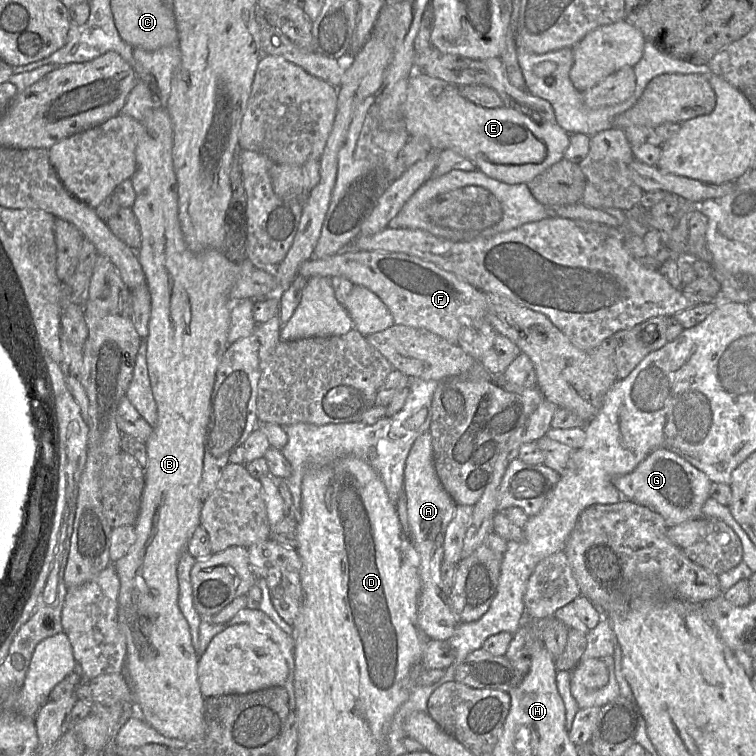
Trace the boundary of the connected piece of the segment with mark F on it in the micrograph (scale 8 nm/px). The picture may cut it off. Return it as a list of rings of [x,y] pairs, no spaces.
[[[387,251],[341,252],[302,262],[297,274],[309,279],[314,276],[345,277],[354,285],[374,292],[393,316],[394,324],[428,330],[447,341],[458,344],[460,329],[474,319],[485,319],[486,293],[439,266],[404,253]]]

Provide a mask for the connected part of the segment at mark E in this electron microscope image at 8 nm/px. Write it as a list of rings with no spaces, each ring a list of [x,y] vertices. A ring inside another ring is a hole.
[[[413,71],[401,109],[410,138],[423,137],[434,150],[451,150],[471,160],[482,173],[507,184],[527,184],[564,157],[570,134],[556,122],[536,122],[506,105],[484,108],[461,95],[459,86]]]

